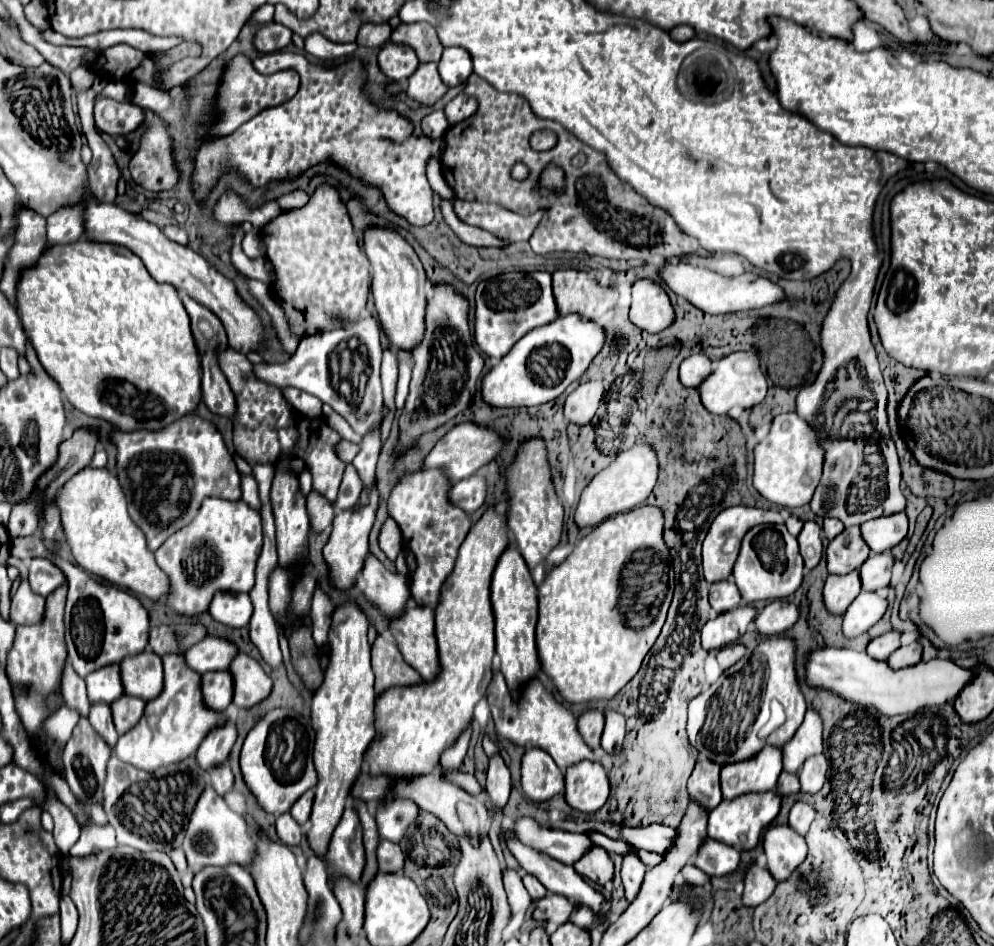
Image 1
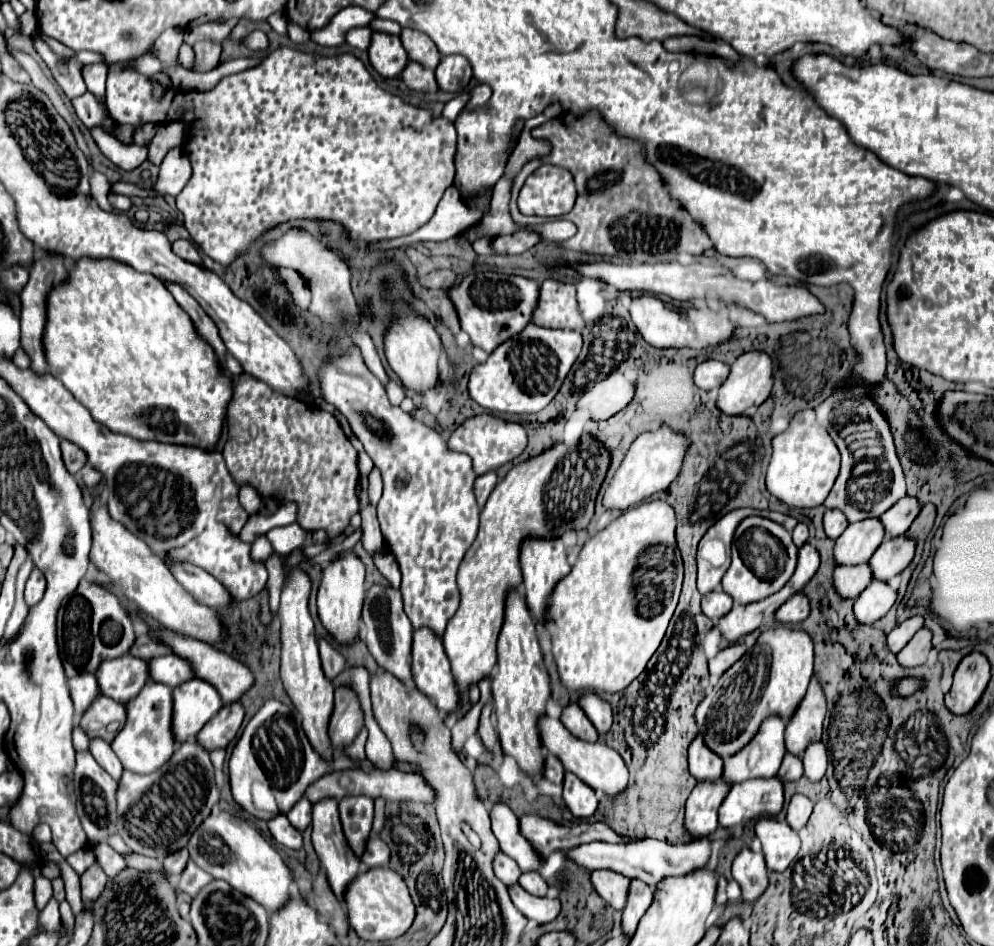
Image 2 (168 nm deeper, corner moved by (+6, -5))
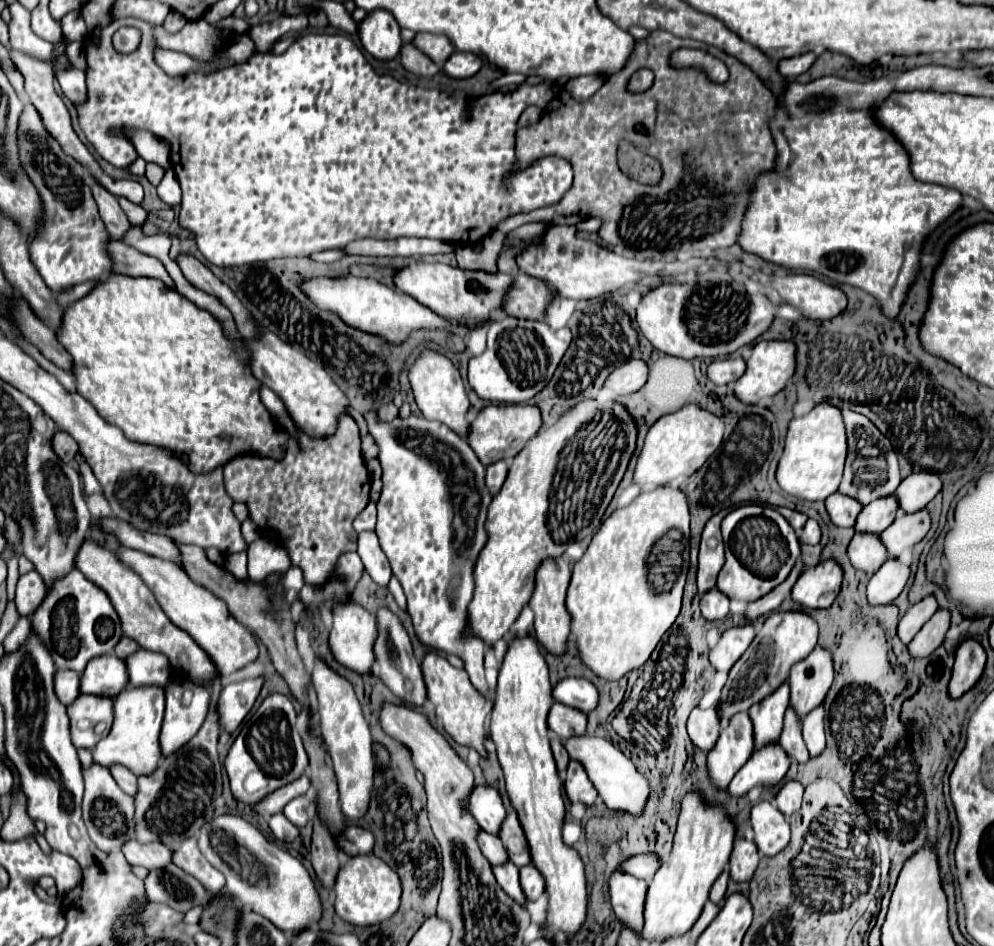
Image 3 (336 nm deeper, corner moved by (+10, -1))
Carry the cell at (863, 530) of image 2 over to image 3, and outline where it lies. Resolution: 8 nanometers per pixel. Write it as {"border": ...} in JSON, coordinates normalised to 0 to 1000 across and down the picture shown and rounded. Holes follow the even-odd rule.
{"border":[[[900,523],[894,525],[886,525],[874,534],[870,534],[870,538],[864,542],[862,547],[862,555],[860,561],[878,561],[878,563],[888,563],[902,547],[904,540],[904,530]]]}

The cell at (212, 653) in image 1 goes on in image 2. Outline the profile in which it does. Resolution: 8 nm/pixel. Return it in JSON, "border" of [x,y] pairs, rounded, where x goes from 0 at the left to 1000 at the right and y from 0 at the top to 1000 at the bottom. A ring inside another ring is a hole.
{"border":[[[172,690],[170,695],[154,697],[154,701],[150,701],[150,707],[154,720],[166,722],[170,726],[178,726],[190,718],[196,718],[196,707],[192,705],[192,701],[176,690]]]}

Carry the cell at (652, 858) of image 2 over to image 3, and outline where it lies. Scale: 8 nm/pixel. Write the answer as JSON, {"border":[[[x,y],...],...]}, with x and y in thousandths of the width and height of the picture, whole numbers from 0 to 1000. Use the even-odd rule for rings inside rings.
{"border":[[[645,904],[645,906],[635,906],[627,912],[627,921],[629,923],[635,923],[639,927],[645,927],[645,929],[655,929],[659,925],[659,921],[663,919],[665,910],[657,904]]]}

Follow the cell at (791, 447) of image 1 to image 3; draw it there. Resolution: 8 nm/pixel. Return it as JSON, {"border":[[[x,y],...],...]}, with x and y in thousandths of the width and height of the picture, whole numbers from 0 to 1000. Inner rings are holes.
{"border":[[[824,426],[816,437],[800,441],[794,447],[790,477],[782,494],[782,508],[788,519],[812,530],[830,530],[844,517],[852,483],[852,458],[846,432],[836,426]]]}

